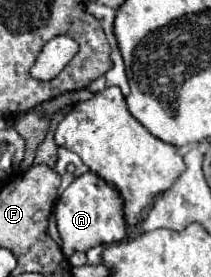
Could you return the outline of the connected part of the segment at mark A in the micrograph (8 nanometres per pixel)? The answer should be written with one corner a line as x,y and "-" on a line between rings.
90,171
76,177
60,195
58,231
66,257
70,257
74,251
88,251
90,247
100,243
110,245
122,241
128,235
128,223
124,219
124,203
118,189

